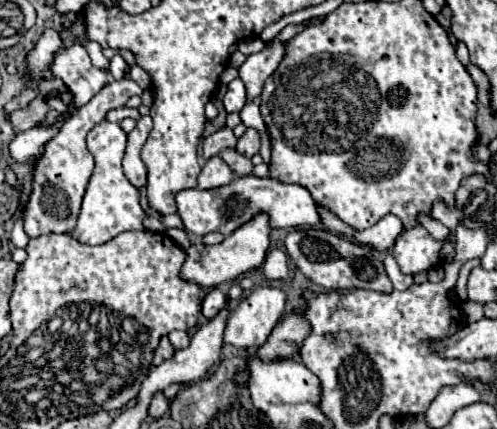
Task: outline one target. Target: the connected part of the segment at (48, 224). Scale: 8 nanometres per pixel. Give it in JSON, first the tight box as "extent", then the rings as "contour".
{"extent":[24,79,142,237],"contour":[[[132,79],[112,81],[104,85],[80,111],[70,117],[62,129],[44,145],[42,155],[36,161],[34,177],[32,177],[32,193],[28,197],[28,205],[24,209],[24,231],[28,237],[38,237],[44,233],[70,233],[76,227],[76,219],[80,213],[80,203],[94,169],[92,153],[86,149],[88,131],[98,125],[106,111],[124,107],[132,95],[140,95],[142,89]]]}

